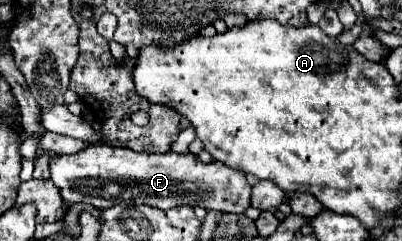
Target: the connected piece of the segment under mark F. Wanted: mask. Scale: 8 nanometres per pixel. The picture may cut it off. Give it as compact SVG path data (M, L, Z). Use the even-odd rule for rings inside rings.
M97 143L87 145L73 155L55 155L49 159L49 169L51 181L61 191L65 203L89 203L97 209L113 207L115 203L151 205L159 209L171 209L177 205L201 205L205 209L243 215L251 197L251 185L247 183L245 173L225 167L217 161L201 163L191 153L133 153L127 147Z

